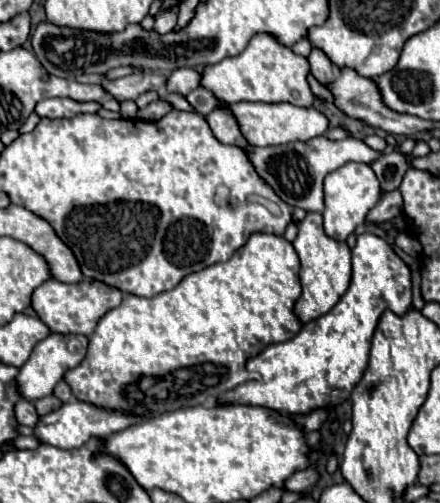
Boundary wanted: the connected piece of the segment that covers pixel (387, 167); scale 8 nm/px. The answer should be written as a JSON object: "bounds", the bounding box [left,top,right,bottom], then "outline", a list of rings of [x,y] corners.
{"bounds":[371,153,409,191],"outline":[[[389,153],[379,157],[379,161],[371,163],[371,169],[375,171],[375,175],[381,181],[381,189],[383,191],[393,191],[399,187],[405,171],[409,169],[405,157],[401,153]]]}

